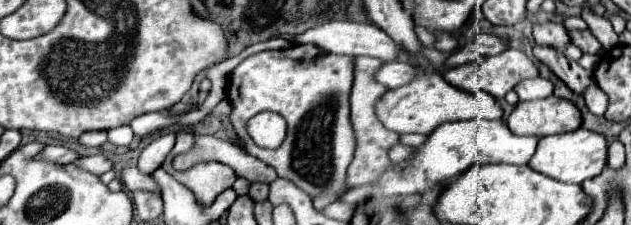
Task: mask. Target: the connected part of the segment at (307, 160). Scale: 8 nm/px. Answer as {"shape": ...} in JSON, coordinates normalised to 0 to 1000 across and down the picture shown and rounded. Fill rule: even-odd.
{"shape":[[[471,196],[452,222],[420,222],[385,267],[366,329],[366,373],[360,400],[360,436],[366,462],[366,551],[372,596],[388,622],[388,667],[420,729],[433,738],[436,764],[461,800],[468,827],[483,844],[490,871],[499,862],[544,862],[547,853],[547,764],[556,720],[563,667],[563,613],[553,542],[553,409],[559,373],[559,249],[540,249],[512,231],[499,196]],[[426,489],[439,498],[455,533],[455,604],[442,658],[414,658],[391,596],[391,524]]]}

